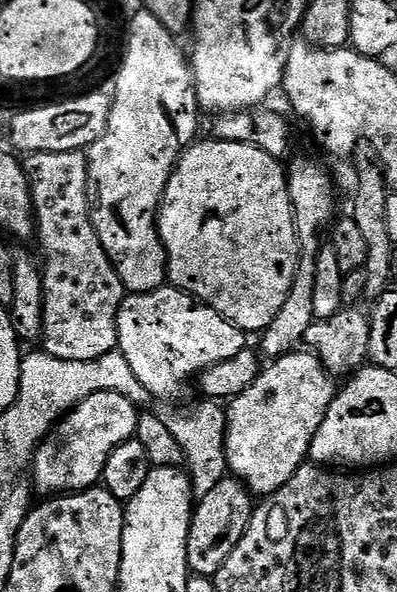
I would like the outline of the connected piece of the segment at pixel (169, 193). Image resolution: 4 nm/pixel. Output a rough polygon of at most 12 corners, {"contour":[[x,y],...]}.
{"contour":[[215,138],[160,201],[171,287],[245,334],[300,261],[286,168]]}

